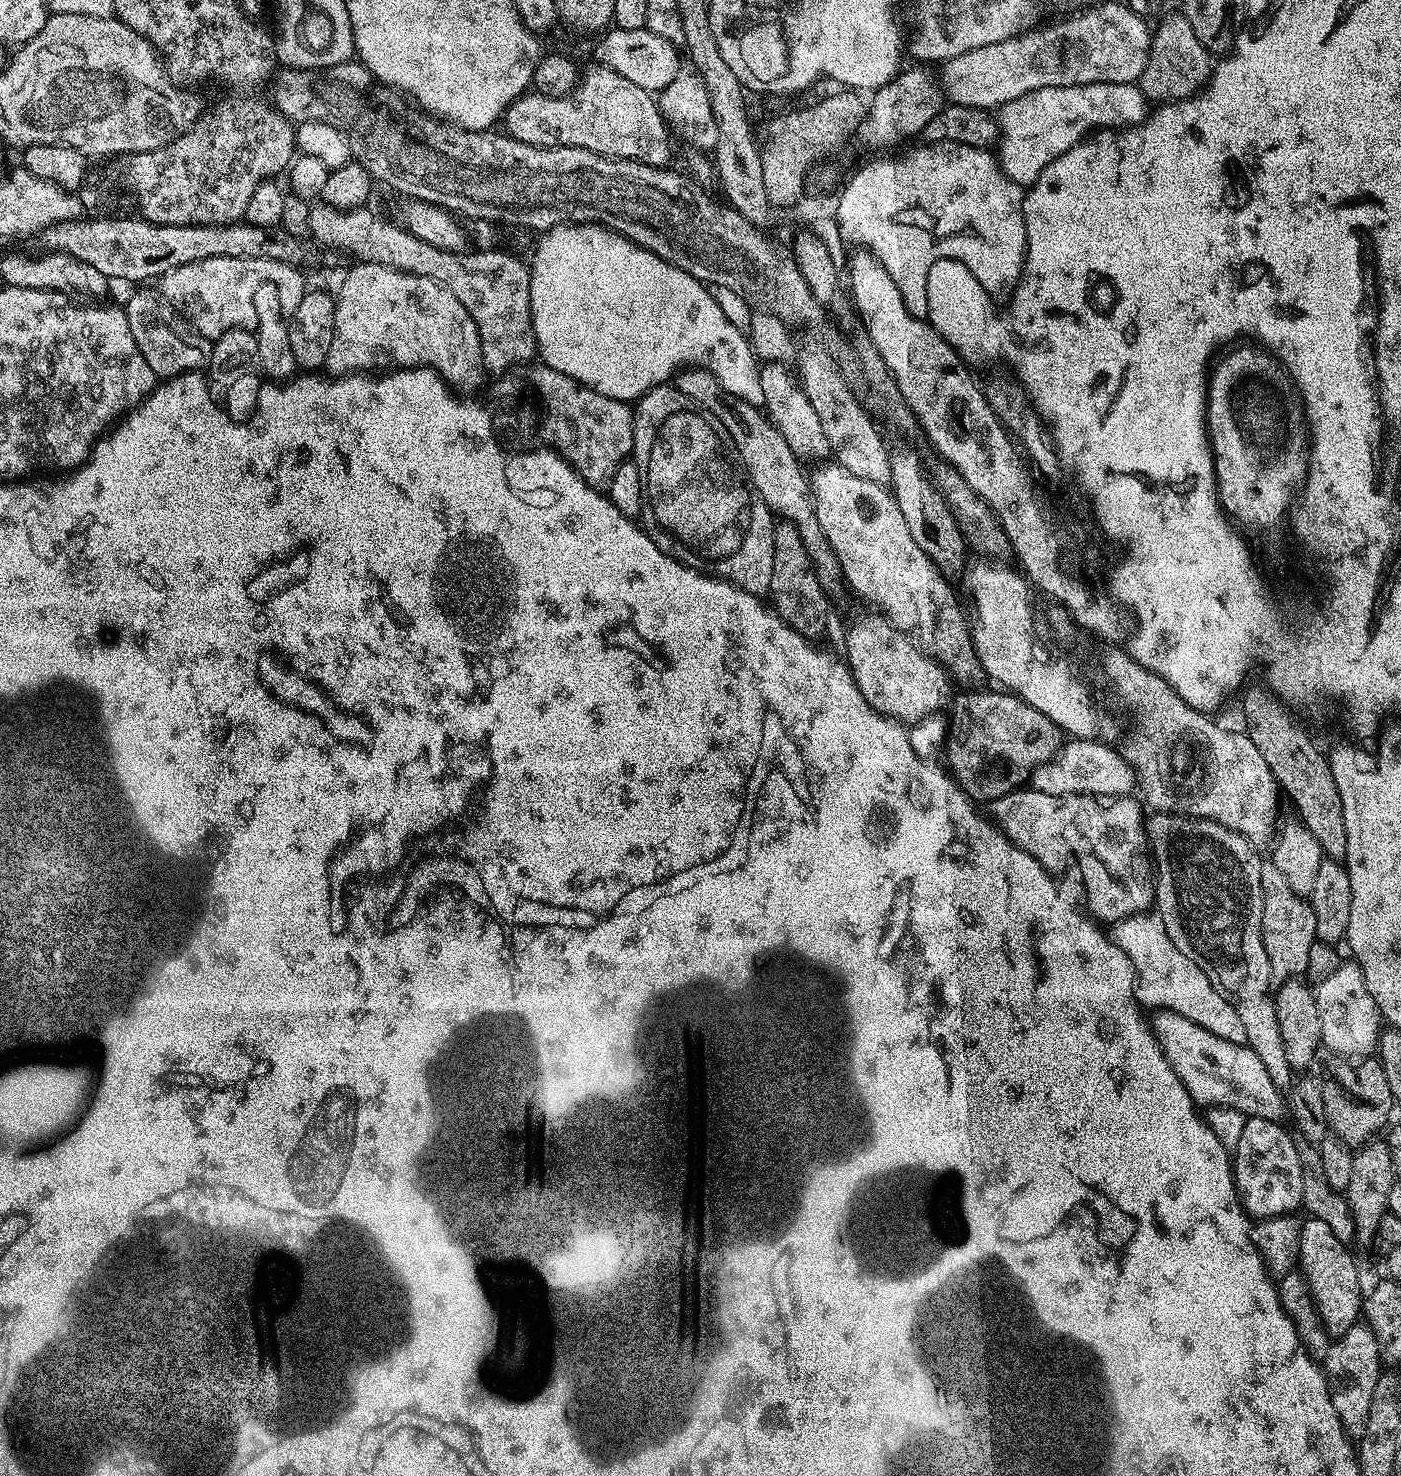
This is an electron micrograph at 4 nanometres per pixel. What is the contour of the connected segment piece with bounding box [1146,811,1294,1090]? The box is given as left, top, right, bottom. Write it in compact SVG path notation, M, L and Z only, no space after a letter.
M1153 811L1147 817L1146 831L1150 863L1154 869L1154 908L1166 926L1166 934L1170 934L1170 942L1174 942L1174 946L1178 946L1178 950L1182 950L1182 954L1186 954L1186 958L1190 958L1190 962L1197 964L1202 970L1202 974L1206 974L1206 978L1210 978L1210 982L1228 999L1230 1006L1234 1006L1234 1010L1238 1010L1238 1018L1242 1018L1242 1027L1246 1030L1247 1047L1252 1048L1254 1054L1258 1054L1258 1058L1262 1058L1262 1066L1266 1066L1270 1078L1274 1081L1274 1086L1278 1086L1282 1090L1291 1089L1294 1070L1290 1066L1290 1062L1286 1062L1286 1046L1282 1046L1282 1026L1278 1026L1276 1017L1270 958L1266 958L1266 946L1262 942L1262 906L1264 903L1262 902L1261 871L1259 869L1262 856L1256 853L1257 845L1242 834L1222 826L1217 820L1206 820L1203 816L1185 816L1175 812Z

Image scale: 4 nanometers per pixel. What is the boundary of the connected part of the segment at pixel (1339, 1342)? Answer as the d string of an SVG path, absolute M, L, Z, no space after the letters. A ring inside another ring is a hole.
M1357 1322L1346 1334L1331 1341L1328 1353L1322 1359L1324 1374L1328 1378L1330 1398L1338 1418L1349 1436L1358 1438L1366 1430L1366 1418L1370 1418L1370 1402L1374 1398L1374 1386L1382 1371L1378 1338L1372 1333L1367 1323Z

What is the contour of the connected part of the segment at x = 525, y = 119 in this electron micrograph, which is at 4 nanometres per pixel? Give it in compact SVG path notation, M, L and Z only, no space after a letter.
M595 66L588 73L579 77L573 95L562 98L550 98L539 94L519 96L504 111L502 128L507 135L518 142L533 144L539 148L585 148L597 152L599 156L613 156L616 160L638 160L655 168L665 167L672 156L672 148L668 145L669 125L660 115L660 105L653 93L642 86L634 86L630 78L622 78L614 70L603 66Z

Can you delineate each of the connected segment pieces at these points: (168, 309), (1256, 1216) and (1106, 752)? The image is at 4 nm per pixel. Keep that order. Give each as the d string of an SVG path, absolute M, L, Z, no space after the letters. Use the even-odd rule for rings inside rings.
M148 286L141 288L144 289L134 293L128 304L123 305L123 310L130 322L130 334L134 334L134 342L138 342L142 358L146 358L146 366L154 370L157 378L171 378L184 372L207 369L210 364L210 341L196 333L192 325L159 291L152 289L151 292Z
M1248 1117L1246 1139L1234 1152L1234 1175L1236 1192L1240 1196L1240 1204L1253 1221L1274 1218L1275 1216L1291 1216L1301 1207L1302 1198L1302 1165L1292 1141L1292 1132L1284 1129L1283 1123L1266 1118Z
M1069 739L1056 754L1056 759L1032 769L1030 786L1035 792L1045 792L1055 796L1132 796L1137 787L1136 772L1128 765L1127 760L1119 751L1116 752L1108 744L1099 744L1099 739L1077 740Z

